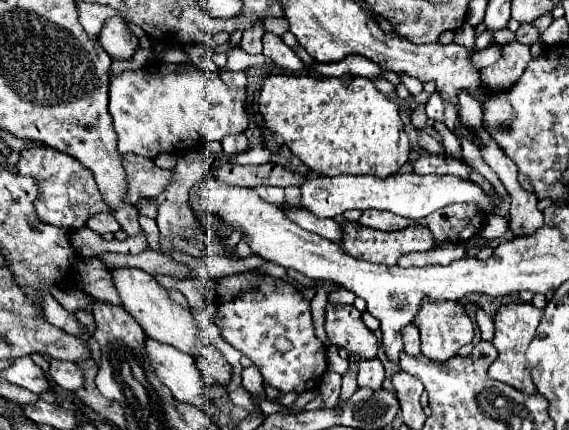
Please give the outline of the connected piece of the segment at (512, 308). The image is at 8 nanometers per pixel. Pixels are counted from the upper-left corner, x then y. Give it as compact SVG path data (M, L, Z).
M525 302L507 304L507 306L501 306L495 312L495 316L493 316L493 322L495 322L493 346L497 348L497 358L489 366L489 376L493 380L505 382L505 384L509 384L509 386L513 386L513 388L517 388L517 390L521 390L525 394L537 392L535 384L531 380L531 368L529 368L527 358L525 358L525 350L531 344L531 340L535 338L535 330L539 326L541 316L543 316L543 310L535 308L533 304L525 304Z

